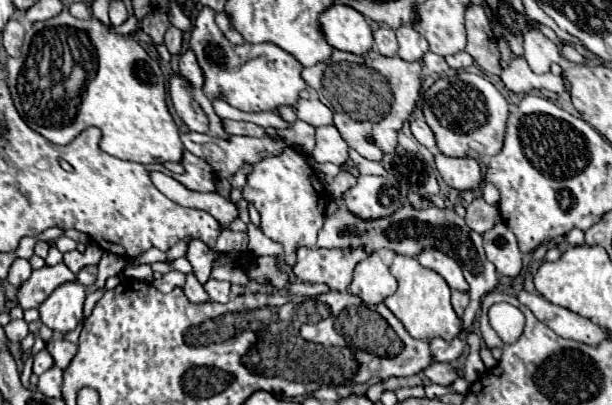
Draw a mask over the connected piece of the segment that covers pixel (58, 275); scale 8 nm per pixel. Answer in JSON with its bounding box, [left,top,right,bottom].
[19,263,77,309]

